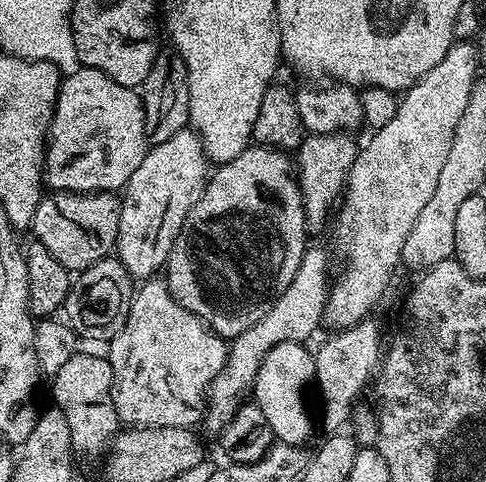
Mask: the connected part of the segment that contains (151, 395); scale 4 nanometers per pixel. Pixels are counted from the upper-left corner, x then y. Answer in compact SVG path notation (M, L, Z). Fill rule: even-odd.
M155 276L143 281L135 289L126 322L118 329L117 334L109 339L108 345L108 357L114 377L112 404L119 419L127 427L194 428L197 427L197 422L199 425L203 421L210 385L226 363L228 342L177 302L161 277Z

